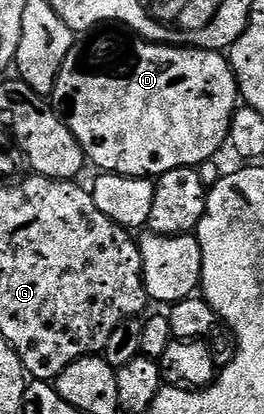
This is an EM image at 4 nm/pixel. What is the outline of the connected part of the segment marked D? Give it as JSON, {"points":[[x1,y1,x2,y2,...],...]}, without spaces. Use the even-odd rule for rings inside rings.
{"points":[[90,38,77,52,71,52,64,60,60,76,54,85,52,95,52,106,57,111,59,117,71,130,72,136,76,138,83,148,85,157,95,162,102,172,111,174,127,174,137,178,150,178,164,172,172,172,172,168,184,168,185,166,199,167,203,162,209,162,215,157,214,153,226,146,230,137,230,122,236,110,240,106,240,95,238,92,238,81,234,78,234,69,230,66,230,59,225,53,217,50,199,50,188,46,175,46,173,44,163,44,151,42,149,40,138,40,134,46,134,51,130,54,130,59,126,62,126,42,122,38]]}

